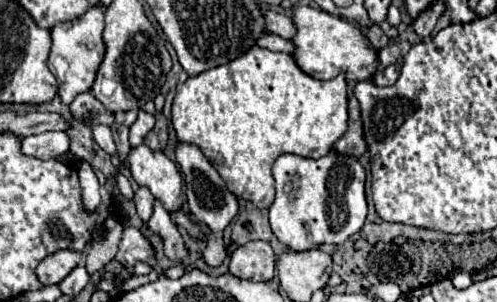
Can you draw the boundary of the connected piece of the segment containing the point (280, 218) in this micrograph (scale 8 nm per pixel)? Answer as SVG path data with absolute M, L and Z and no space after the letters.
M331 150L327 156L311 160L295 154L281 154L273 164L275 200L269 208L269 224L281 244L293 252L319 244L341 244L359 232L365 216L365 170L353 156Z

